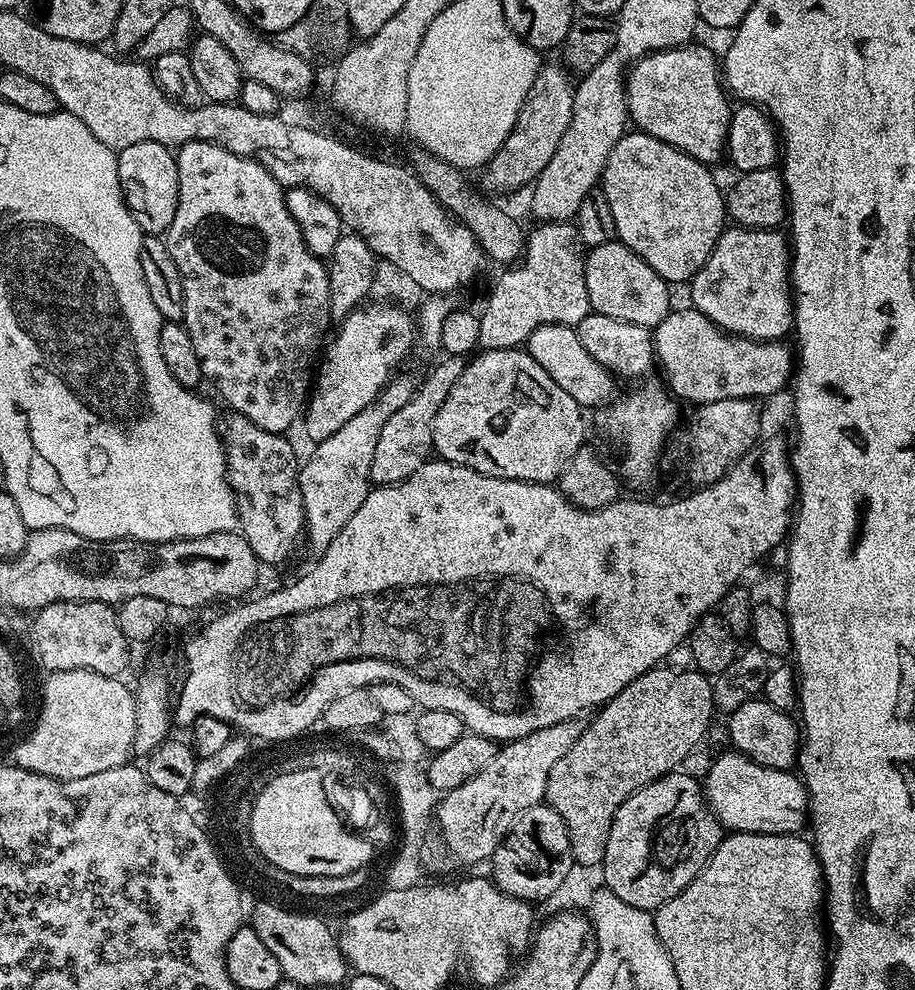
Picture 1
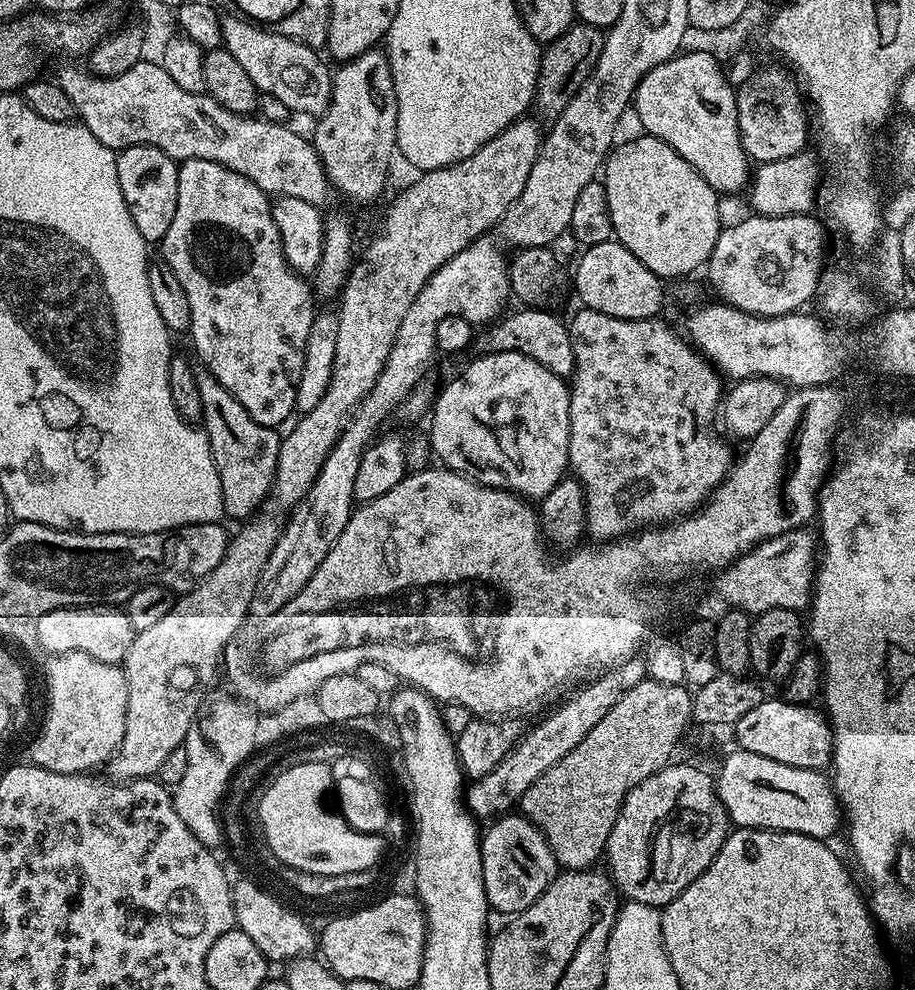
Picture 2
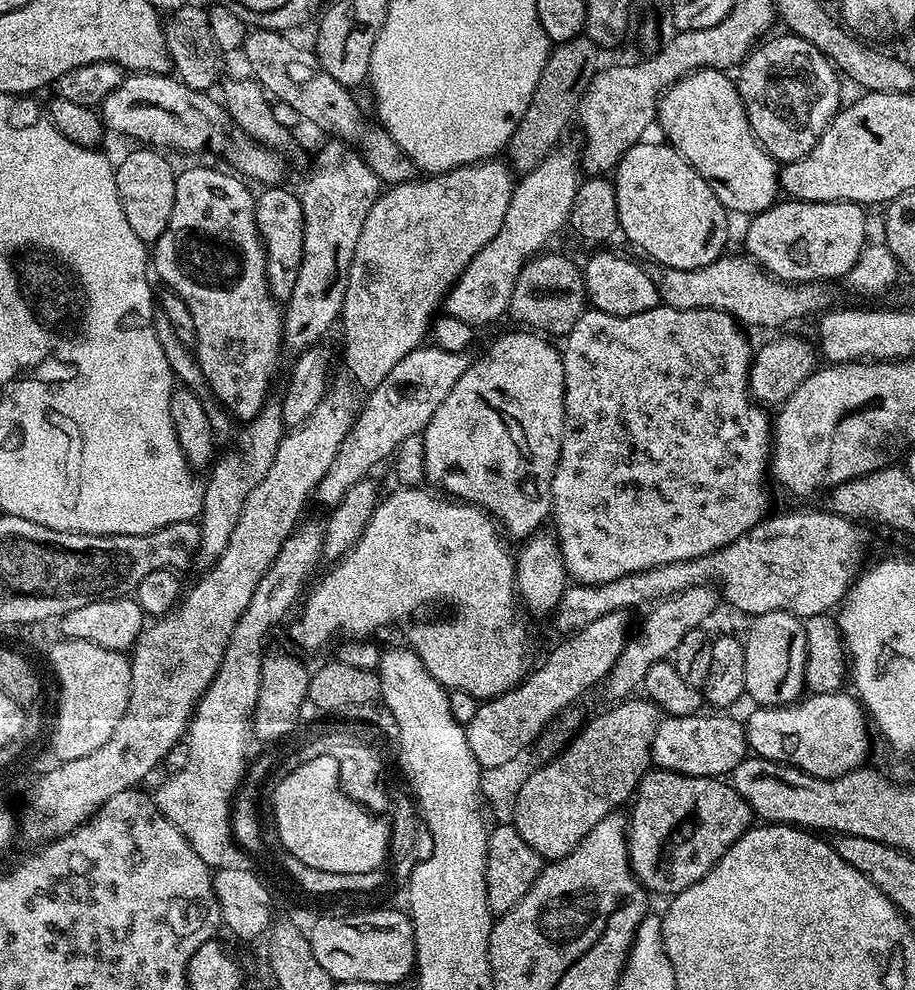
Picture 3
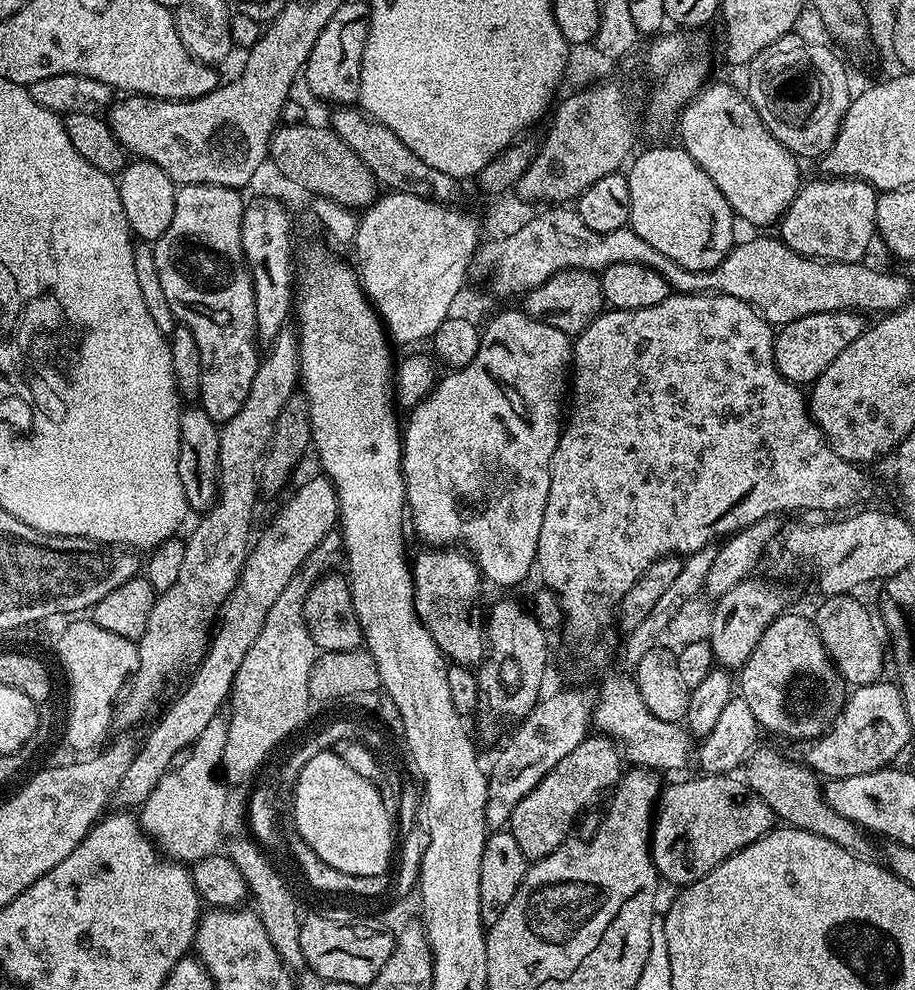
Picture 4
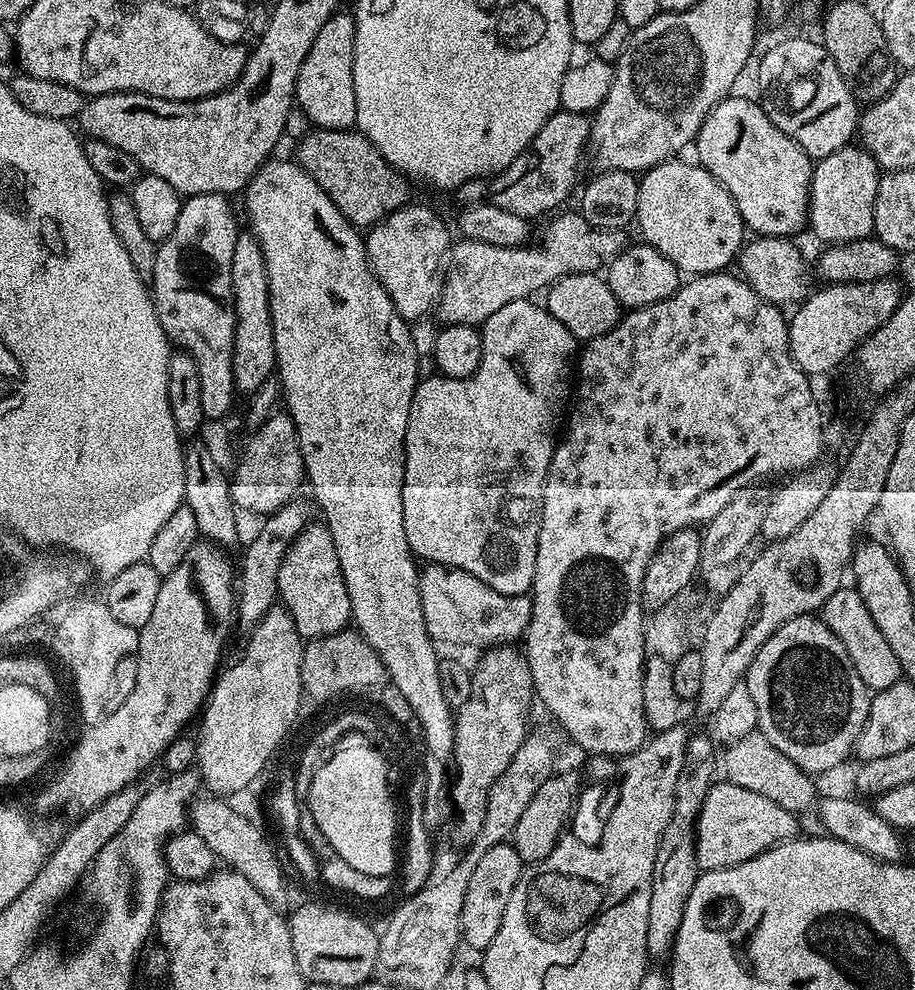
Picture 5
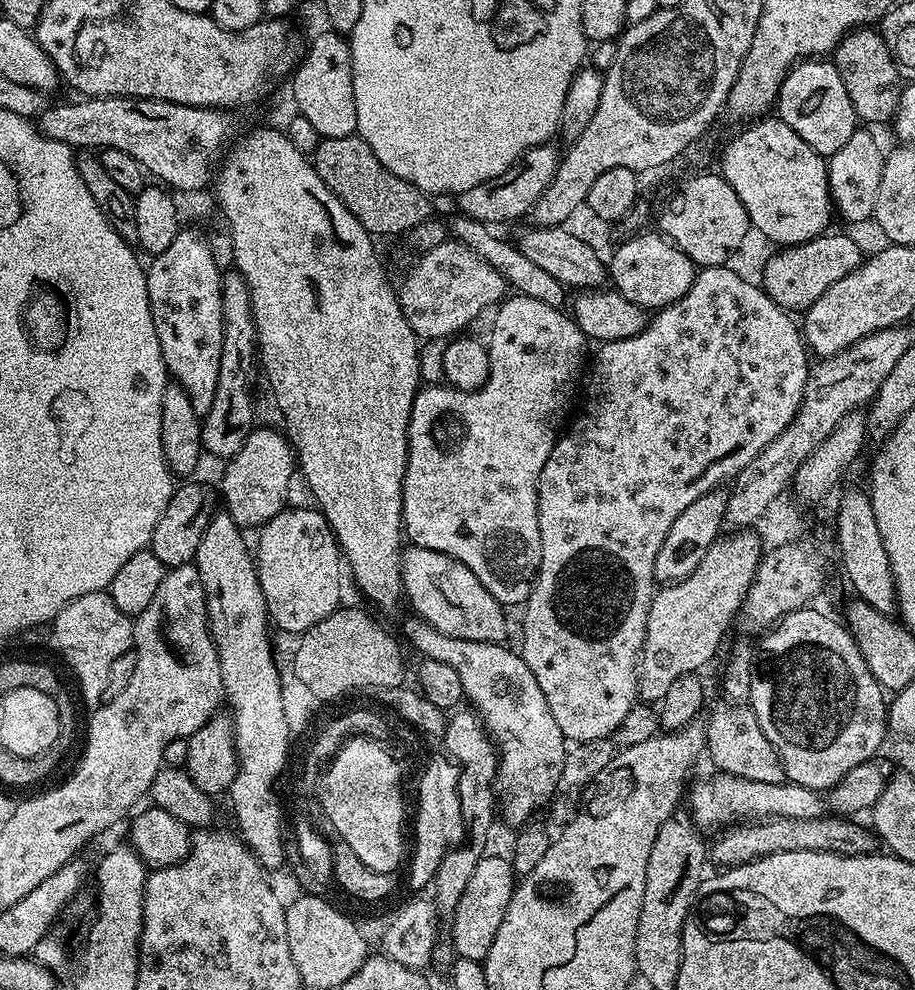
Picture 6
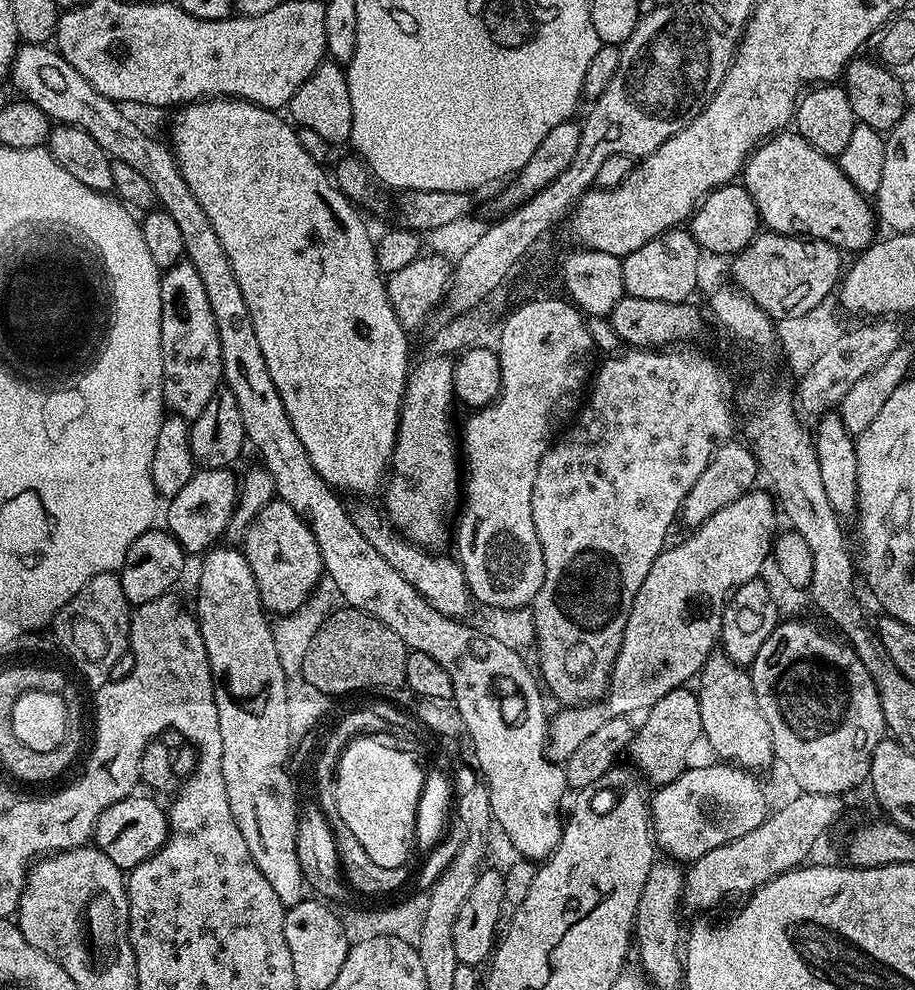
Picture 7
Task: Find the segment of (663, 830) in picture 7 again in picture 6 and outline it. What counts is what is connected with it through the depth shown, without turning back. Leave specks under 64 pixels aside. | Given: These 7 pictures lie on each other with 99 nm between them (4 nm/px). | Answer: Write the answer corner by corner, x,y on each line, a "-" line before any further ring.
712,774
709,780
704,780
701,784
691,785
690,791
686,796
686,804
690,809
690,815
701,833
711,834
719,833
721,830
733,827
741,822
759,822
769,818
785,816
786,818
802,818
809,820
810,818
818,818
825,815
826,800
823,795
815,788
807,788
806,786
798,786
791,782
783,784
770,784
768,782
750,782
746,778
738,778
737,776
725,776
723,774

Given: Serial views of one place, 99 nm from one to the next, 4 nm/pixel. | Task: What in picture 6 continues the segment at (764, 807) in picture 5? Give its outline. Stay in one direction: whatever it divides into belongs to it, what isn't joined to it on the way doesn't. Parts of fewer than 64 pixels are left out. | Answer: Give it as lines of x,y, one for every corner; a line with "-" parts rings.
825,814
818,818
786,818
778,816
759,822
741,822
733,827
723,829
711,841
710,856
720,866
748,864
761,856
775,852
833,852
843,856
866,856
877,851
878,837
871,827
863,828
852,818
843,818
837,814

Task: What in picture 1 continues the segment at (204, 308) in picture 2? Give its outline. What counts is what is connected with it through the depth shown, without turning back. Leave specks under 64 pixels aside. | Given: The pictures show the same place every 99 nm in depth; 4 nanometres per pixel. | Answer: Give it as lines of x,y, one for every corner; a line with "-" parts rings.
195,140
179,145
175,153
178,166
178,210
174,210
174,222
170,222
166,239
170,258
178,266
178,274
182,274
182,290
184,291
184,328
190,334
190,342
194,342
194,350
198,353
198,362
204,371
204,380
212,383
220,391
222,399
228,403
227,407
233,412
242,414
254,422
254,426
262,426
262,430
277,433
287,433
292,423
301,419
310,396
310,389
314,384
314,365
322,352
325,343
324,331
330,325
330,282
328,269
321,257
315,256
306,246
302,238
302,230
298,222
290,214
286,206
286,191
283,184
279,184
256,160
234,154
226,150
221,144

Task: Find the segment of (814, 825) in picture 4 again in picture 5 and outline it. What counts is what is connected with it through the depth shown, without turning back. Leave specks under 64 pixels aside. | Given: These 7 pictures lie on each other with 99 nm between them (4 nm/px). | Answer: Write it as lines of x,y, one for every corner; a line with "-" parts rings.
759,730
746,734
742,738
731,741
722,752
722,776
727,783
734,786
746,786
746,790
754,790
754,794
762,794
762,798
770,798
770,802
778,802
782,810
790,810
797,814
811,809
817,803
816,784
809,773
803,770
786,754
782,754

